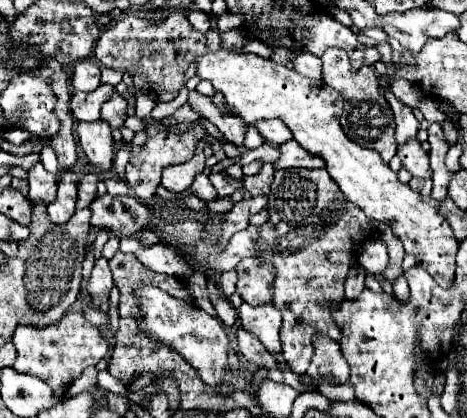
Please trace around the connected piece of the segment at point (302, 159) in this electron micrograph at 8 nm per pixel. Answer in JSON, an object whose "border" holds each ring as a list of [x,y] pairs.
{"border":[[[289,140],[281,146],[277,146],[279,150],[279,158],[275,160],[275,170],[285,170],[285,168],[323,168],[325,162],[319,156],[309,156],[309,152],[305,152],[303,148],[299,148],[299,144],[295,144],[295,140]]]}

